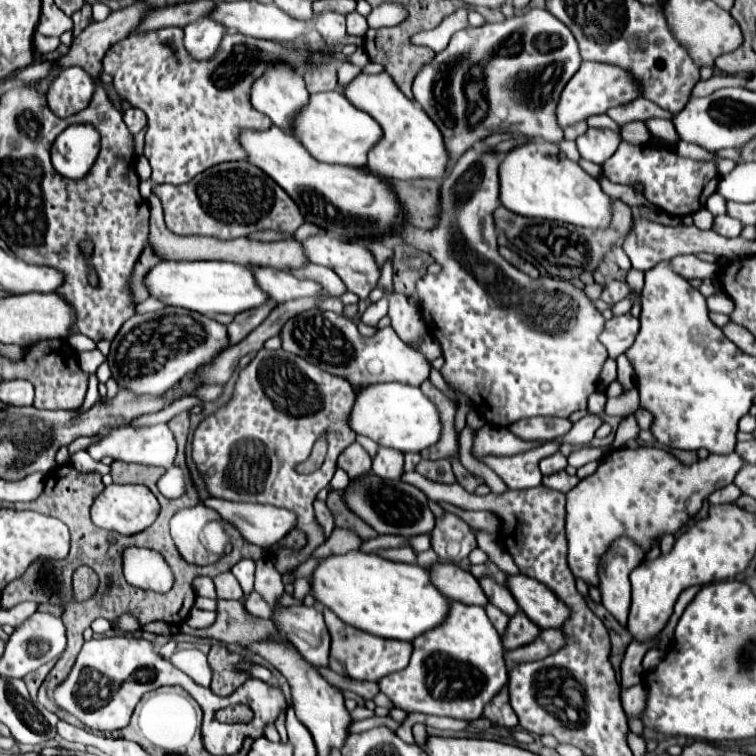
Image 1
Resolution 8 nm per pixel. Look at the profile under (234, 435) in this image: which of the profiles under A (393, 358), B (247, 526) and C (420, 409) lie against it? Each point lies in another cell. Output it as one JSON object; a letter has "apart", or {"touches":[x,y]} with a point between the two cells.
{"A":{"touches":[317,367]},"B":{"touches":[260,503]},"C":{"touches":[350,416]}}

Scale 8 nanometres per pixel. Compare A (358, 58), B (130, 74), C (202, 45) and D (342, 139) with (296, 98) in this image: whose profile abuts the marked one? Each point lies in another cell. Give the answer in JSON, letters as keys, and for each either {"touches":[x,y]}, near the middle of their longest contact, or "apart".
{"A":"apart","B":{"touches":[261,77]},"C":"apart","D":{"touches":[299,113]}}

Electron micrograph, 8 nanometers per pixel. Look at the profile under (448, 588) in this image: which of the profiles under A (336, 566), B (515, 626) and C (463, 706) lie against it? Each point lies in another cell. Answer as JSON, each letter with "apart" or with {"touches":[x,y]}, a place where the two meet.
{"A":{"touches":[438,588]},"B":"apart","C":{"touches":[468,604]}}

